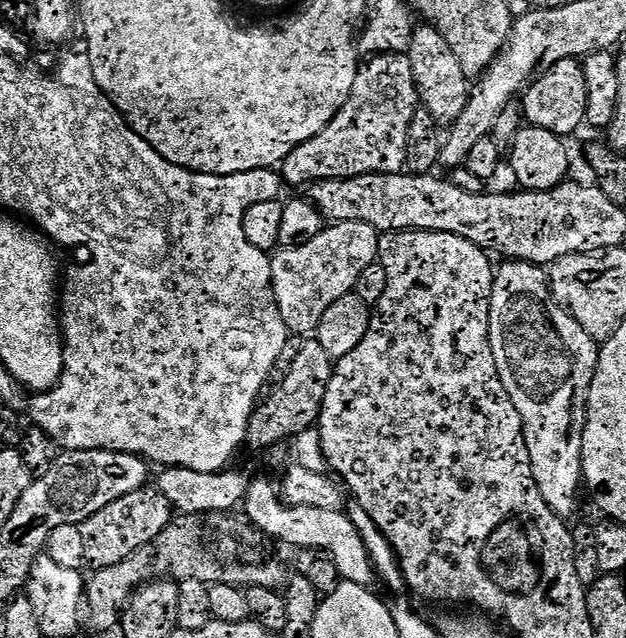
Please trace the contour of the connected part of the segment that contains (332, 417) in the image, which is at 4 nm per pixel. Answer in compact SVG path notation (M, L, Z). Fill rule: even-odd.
M412 231L381 233L378 254L388 274L388 290L384 290L384 298L380 298L373 309L370 329L368 334L364 334L364 342L360 342L362 348L356 346L358 352L352 350L354 356L350 354L346 364L335 363L328 382L328 390L334 392L334 404L330 404L330 396L324 394L322 413L318 415L316 427L329 471L341 481L349 495L350 492L354 495L353 503L362 508L372 522L376 522L380 534L384 534L398 557L405 587L410 587L415 597L421 598L425 592L480 592L484 602L490 604L492 610L498 610L497 619L502 621L506 612L534 608L520 602L528 596L536 596L540 592L578 592L584 587L584 581L578 577L578 564L574 561L574 536L566 525L569 523L558 516L548 502L544 502L544 494L540 494L540 486L536 486L528 446L522 438L522 419L516 406L512 406L512 398L508 398L508 390L504 390L504 382L500 380L496 358L492 354L490 299L496 268L493 263L490 265L491 257L456 234Z

